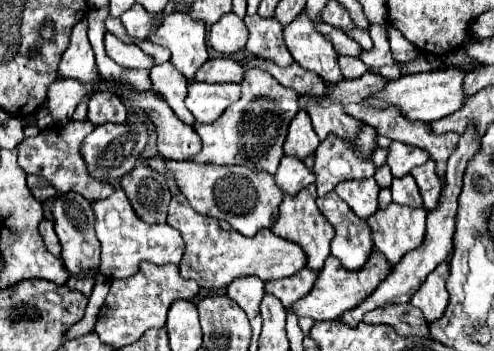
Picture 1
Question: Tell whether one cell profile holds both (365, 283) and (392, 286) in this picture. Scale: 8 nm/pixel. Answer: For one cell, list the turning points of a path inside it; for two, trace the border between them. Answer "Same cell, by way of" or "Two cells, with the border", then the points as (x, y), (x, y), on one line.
Two cells, with the border (354, 309), (364, 302), (366, 298), (369, 298), (369, 295), (374, 293), (374, 290), (392, 273), (394, 265)

